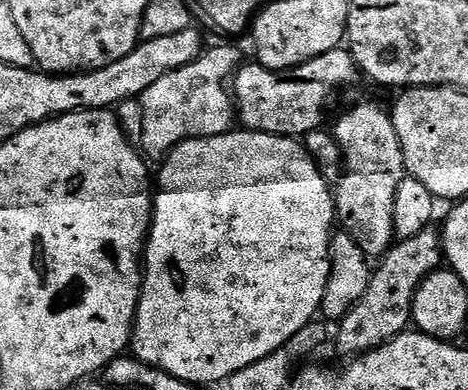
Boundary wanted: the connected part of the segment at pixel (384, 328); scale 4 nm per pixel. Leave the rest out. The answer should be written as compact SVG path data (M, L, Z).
M433 227L426 228L407 240L390 245L386 255L377 261L371 271L368 290L364 298L348 310L344 319L337 321L338 348L346 358L363 356L374 348L386 344L394 336L411 327L414 315L414 295L419 286L434 272L443 267L442 237Z

